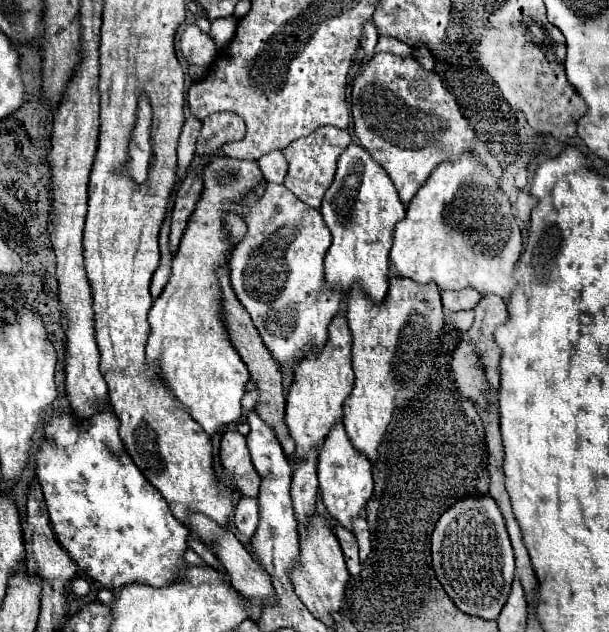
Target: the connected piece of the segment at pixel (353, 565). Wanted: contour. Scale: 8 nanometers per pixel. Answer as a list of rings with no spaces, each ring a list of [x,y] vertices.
[[[336,525],[334,527],[334,535],[344,551],[344,557],[346,557],[346,565],[348,565],[348,571],[350,575],[358,575],[360,573],[360,561],[358,561],[358,543],[356,543],[356,537],[344,529],[342,525]]]

